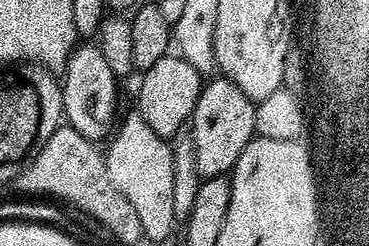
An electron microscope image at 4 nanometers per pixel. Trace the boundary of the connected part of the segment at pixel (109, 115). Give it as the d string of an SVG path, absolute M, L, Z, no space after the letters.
M95 44L73 47L63 67L65 79L60 79L61 108L64 121L87 140L104 143L114 133L117 114L117 82L119 75L111 72L103 52Z

